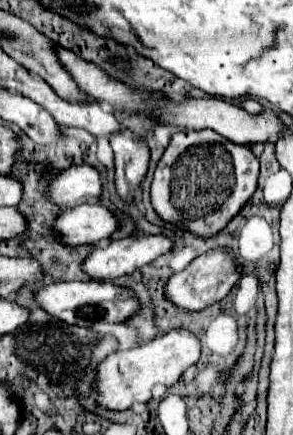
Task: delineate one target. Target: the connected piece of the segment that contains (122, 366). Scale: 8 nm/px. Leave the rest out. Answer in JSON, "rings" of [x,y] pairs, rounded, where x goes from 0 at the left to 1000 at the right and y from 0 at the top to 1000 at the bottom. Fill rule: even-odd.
{"rings":[[[590,756],[556,775],[529,775],[522,784],[440,807],[406,802],[386,816],[358,821],[324,848],[331,867],[311,885],[331,903],[324,931],[372,945],[427,945],[447,940],[461,926],[502,926],[522,908],[529,885],[597,885],[611,867],[631,857],[631,848],[659,844],[679,830],[679,816],[686,793],[672,775],[638,756]]]}

